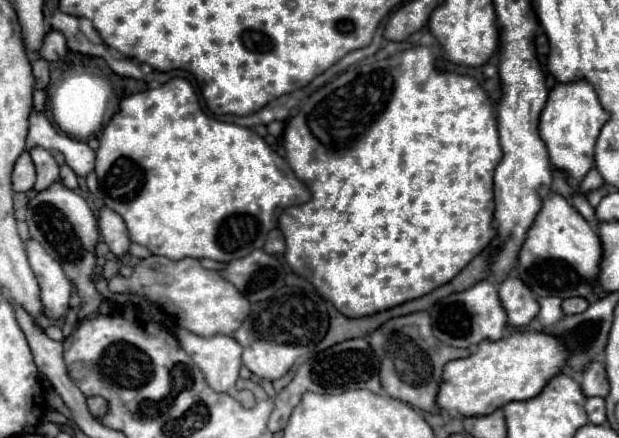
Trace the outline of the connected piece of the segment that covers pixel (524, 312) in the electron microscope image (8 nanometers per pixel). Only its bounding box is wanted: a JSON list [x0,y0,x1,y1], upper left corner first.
[498,277,540,327]

